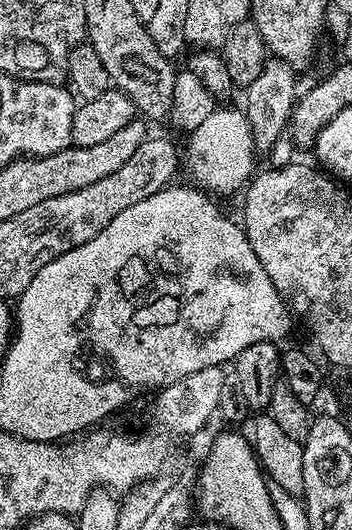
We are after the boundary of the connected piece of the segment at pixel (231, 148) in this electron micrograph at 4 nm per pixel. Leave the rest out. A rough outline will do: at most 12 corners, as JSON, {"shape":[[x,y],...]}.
{"shape":[[215,108],[183,146],[183,170],[214,195],[254,177],[244,109]]}

